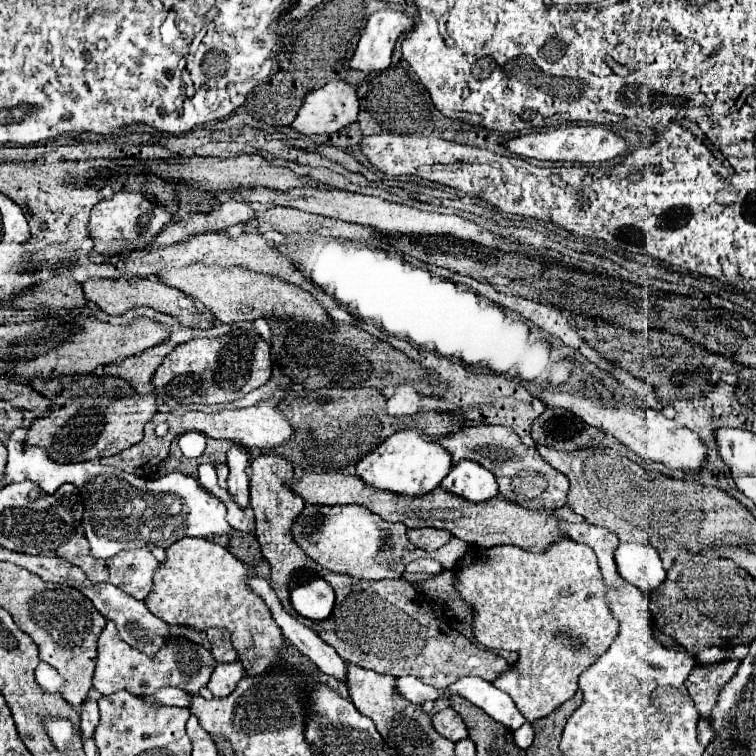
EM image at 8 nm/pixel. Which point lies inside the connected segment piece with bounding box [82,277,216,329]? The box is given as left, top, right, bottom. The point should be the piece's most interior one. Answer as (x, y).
(115, 297)

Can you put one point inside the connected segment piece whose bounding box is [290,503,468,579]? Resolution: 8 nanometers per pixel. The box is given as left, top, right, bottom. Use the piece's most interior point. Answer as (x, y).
(350, 539)

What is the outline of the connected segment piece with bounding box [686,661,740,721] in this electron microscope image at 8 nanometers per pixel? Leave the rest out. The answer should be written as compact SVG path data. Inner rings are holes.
M720 661L712 665L696 665L686 679L688 693L698 709L698 713L708 721L708 713L712 705L716 705L716 697L720 689L728 683L732 673L736 673L740 661Z

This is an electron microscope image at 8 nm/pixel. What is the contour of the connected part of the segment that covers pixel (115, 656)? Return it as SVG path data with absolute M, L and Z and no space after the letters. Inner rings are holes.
M108 621L98 639L98 665L94 675L94 689L100 695L112 695L116 691L128 691L134 695L152 695L162 687L178 687L196 695L198 689L206 687L214 671L214 665L216 661L210 651L206 651L202 645L182 639L168 641L168 645L160 649L160 655L156 655L156 661L152 661L150 657L144 657L144 653L140 653L138 649L126 645L116 633L112 621Z

